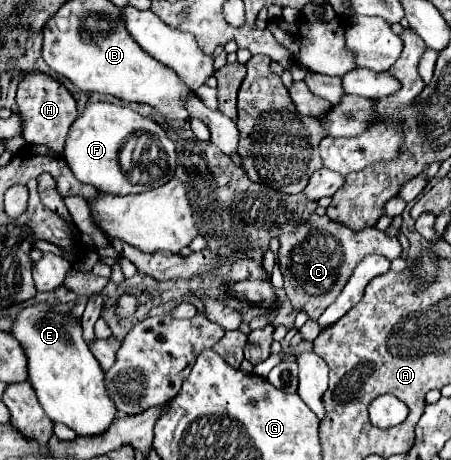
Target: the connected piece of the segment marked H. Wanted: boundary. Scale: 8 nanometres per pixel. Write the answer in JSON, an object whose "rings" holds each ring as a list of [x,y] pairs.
{"rings":[[[34,72],[34,74],[26,74],[20,78],[16,104],[18,104],[18,114],[22,120],[22,138],[28,144],[44,144],[52,148],[54,152],[62,154],[66,132],[78,116],[76,100],[72,98],[72,94],[58,80],[46,74]]]}

